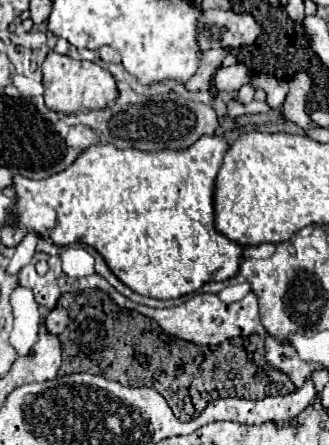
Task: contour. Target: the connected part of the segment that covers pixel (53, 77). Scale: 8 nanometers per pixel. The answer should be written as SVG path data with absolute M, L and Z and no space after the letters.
M50 52L42 64L42 72L44 72L44 100L46 106L54 112L74 114L82 110L102 110L106 108L106 104L118 98L114 76L98 62L74 60L70 56Z

